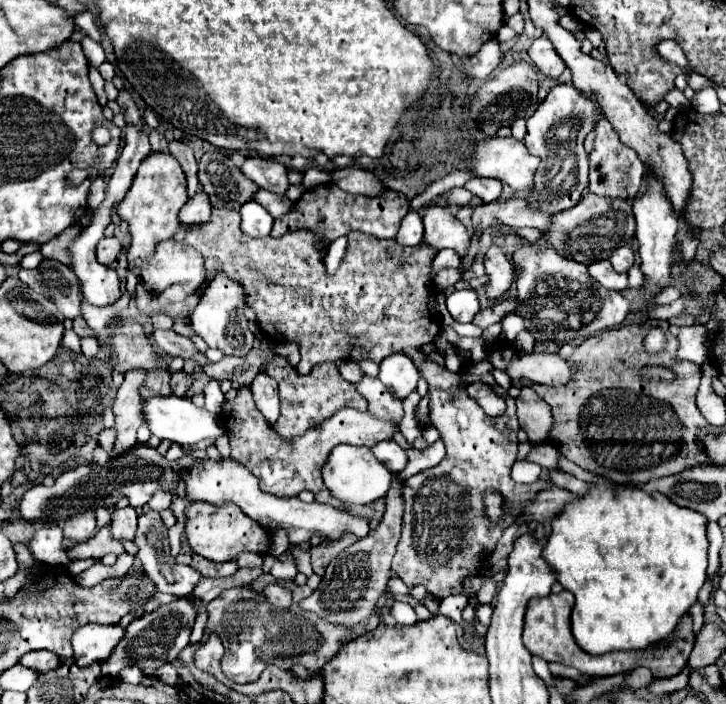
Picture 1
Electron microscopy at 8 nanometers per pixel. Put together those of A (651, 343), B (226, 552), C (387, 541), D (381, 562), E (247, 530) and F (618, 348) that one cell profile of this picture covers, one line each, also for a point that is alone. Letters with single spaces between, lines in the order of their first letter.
A
B E
C D
F

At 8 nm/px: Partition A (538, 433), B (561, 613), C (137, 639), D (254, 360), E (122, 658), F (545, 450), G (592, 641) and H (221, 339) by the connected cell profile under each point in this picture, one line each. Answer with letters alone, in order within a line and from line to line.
A
B
C E
D
F
G
H

